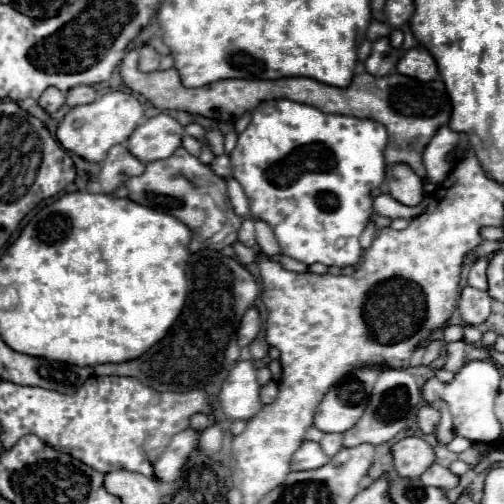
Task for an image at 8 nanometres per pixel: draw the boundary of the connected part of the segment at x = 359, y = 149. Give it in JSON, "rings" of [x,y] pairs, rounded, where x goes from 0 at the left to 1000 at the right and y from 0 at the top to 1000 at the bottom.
{"rings":[[[548,196],[520,200],[500,220],[500,240],[492,256],[472,268],[472,284],[456,304],[456,319],[464,331],[464,351],[476,359],[496,399],[496,423],[536,442],[560,506],[607,526],[639,522],[647,530],[683,534],[714,518],[718,490],[710,470],[738,427],[734,383],[742,371],[750,375],[758,367],[766,347],[766,284],[766,252],[750,240],[659,228],[587,200]]]}

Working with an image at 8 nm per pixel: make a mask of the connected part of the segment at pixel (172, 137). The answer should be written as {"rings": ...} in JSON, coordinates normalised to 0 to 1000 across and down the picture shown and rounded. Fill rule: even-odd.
{"rings":[[[317,224],[274,248],[250,280],[250,292],[286,323],[313,319],[337,312],[337,304],[357,292],[361,268],[365,252],[337,228]]]}

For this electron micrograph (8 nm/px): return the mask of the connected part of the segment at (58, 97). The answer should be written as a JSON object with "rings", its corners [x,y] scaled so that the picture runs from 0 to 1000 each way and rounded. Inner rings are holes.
{"rings":[[[95,173],[75,196],[79,212],[91,216],[99,228],[107,228],[127,208],[127,200],[131,200],[131,188],[119,177],[111,177],[111,173]]]}

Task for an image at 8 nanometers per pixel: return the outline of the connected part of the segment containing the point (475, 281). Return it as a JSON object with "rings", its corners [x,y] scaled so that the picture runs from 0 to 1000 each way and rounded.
{"rings":[[[956,510],[940,522],[940,530],[929,542],[929,565],[944,569],[952,577],[968,577],[968,554],[964,554],[964,530],[968,530],[968,514]]]}

